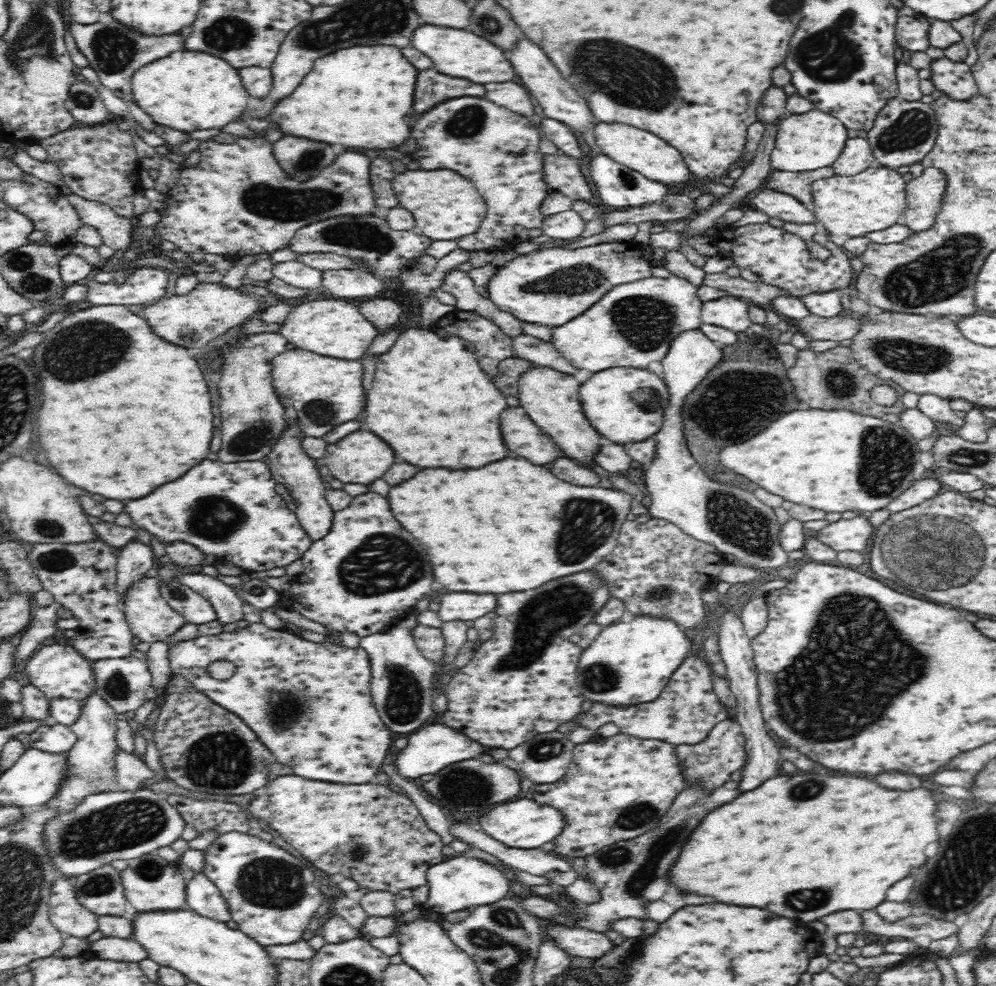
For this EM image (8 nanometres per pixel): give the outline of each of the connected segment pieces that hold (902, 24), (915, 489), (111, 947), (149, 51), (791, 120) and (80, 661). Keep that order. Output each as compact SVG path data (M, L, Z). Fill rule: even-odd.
M900 15L896 23L894 39L896 45L910 52L929 52L930 41L928 41L928 28L931 19L927 16Z
M934 473L928 474L921 479L915 480L910 488L907 488L900 496L894 498L890 504L887 504L887 509L891 513L897 513L912 508L934 498L940 490L942 490L941 482Z
M103 937L90 944L90 954L100 960L115 960L116 962L140 962L148 958L146 949L132 938Z
M67 18L67 23L79 51L86 56L89 66L96 71L100 82L113 91L120 90L124 94L131 92L131 78L138 68L158 58L164 58L176 50L182 50L180 46L183 46L189 30L182 28L181 32L170 34L170 36L148 36L120 24L117 20L110 22L107 26L102 23L82 25L70 18Z
M814 109L804 114L791 113L786 120L779 122L775 145L770 154L770 165L773 170L786 172L813 171L819 168L831 167L841 155L845 142L848 140L846 126L835 116Z
M55 641L42 643L27 659L25 670L28 683L42 691L49 699L68 697L82 702L95 690L92 662L70 645L64 646Z

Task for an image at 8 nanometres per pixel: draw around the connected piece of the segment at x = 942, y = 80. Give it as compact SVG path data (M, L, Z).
M942 56L931 61L929 68L932 72L932 84L942 95L954 100L970 100L976 94L974 75L966 63L954 62Z

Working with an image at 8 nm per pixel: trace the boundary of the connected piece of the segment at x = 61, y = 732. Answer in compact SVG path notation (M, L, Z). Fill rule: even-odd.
M54 723L37 728L30 733L30 740L31 748L58 754L68 752L77 741L77 736L72 732L71 727Z

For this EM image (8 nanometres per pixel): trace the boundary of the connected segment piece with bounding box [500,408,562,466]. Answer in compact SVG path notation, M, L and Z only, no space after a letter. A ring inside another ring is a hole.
M506 408L502 412L502 436L516 456L528 458L532 464L548 464L562 456L558 448L554 448L554 442L550 436L546 436L528 416L522 408Z

